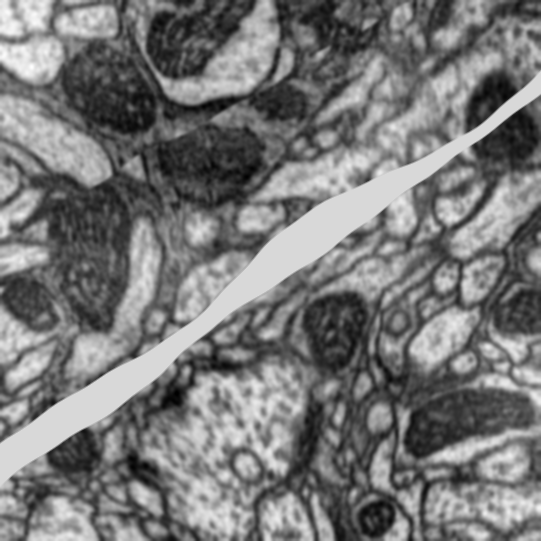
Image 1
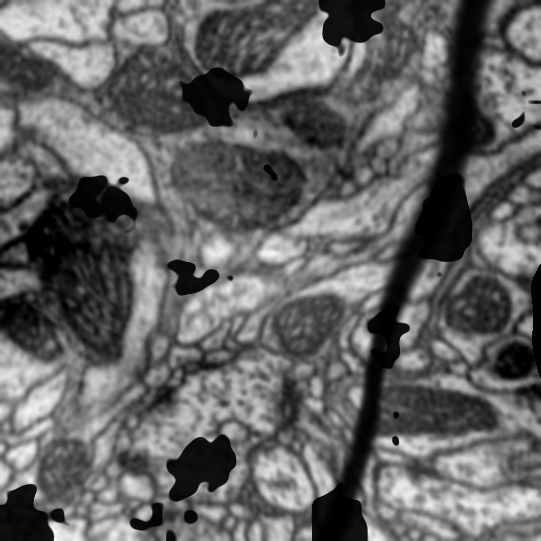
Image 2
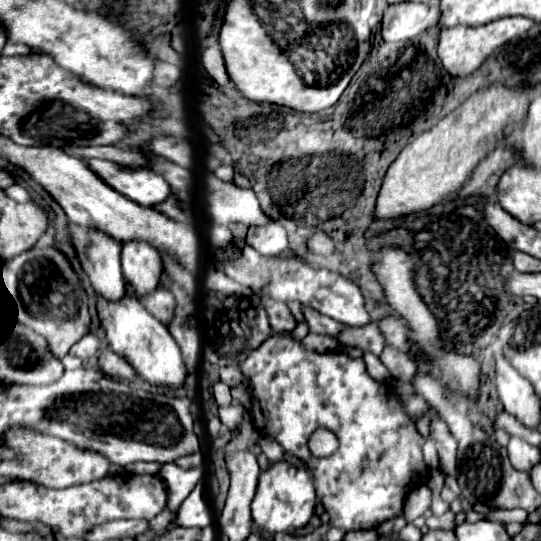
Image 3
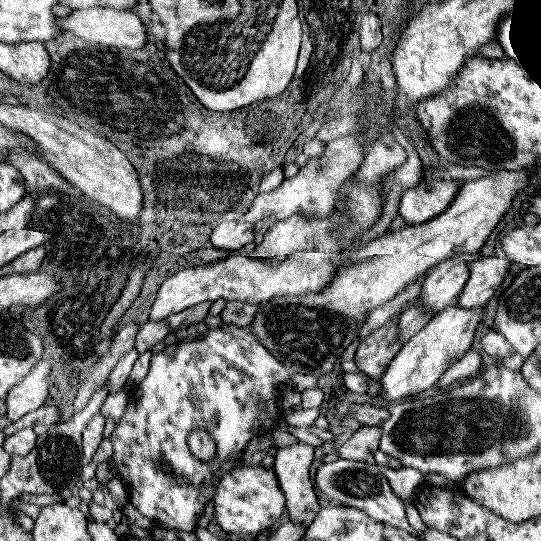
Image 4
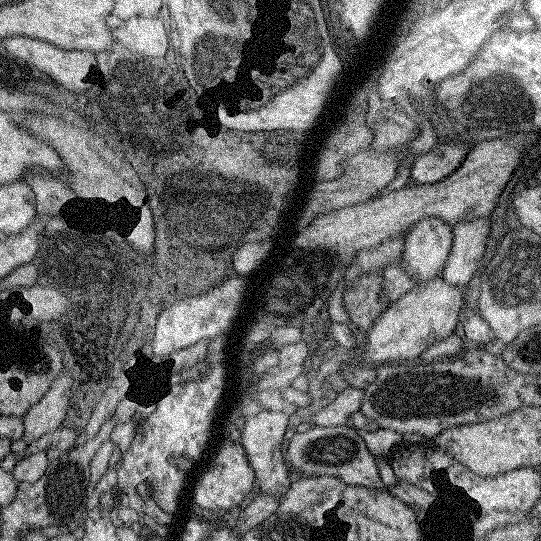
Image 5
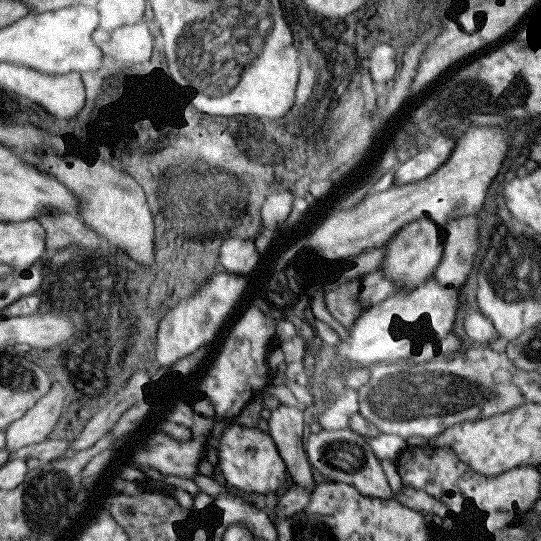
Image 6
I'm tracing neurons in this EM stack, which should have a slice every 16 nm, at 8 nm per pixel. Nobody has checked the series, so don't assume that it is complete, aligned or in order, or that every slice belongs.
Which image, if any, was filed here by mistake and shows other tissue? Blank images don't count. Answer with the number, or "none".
none

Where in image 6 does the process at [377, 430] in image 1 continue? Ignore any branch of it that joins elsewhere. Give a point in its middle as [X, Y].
[358, 377]

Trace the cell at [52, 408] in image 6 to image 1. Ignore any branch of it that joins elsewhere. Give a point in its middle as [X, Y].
[34, 363]

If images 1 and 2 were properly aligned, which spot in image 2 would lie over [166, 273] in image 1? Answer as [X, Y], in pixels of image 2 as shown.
[171, 296]

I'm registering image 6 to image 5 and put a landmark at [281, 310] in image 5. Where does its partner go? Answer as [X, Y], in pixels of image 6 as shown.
[278, 306]

